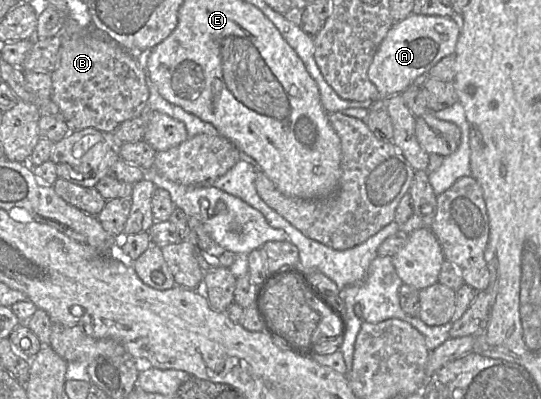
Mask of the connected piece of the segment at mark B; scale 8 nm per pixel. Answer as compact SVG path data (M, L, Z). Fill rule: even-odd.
M67 17L59 35L62 39L60 60L50 73L52 79L50 99L58 106L62 119L72 131L95 128L113 132L122 122L146 113L149 90L145 73L132 53L96 34L92 28L81 28Z

